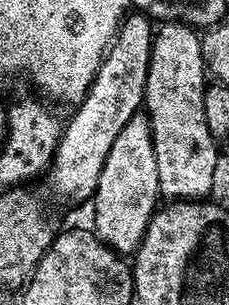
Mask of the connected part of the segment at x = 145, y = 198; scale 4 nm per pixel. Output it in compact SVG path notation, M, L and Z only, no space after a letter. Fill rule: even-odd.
M137 114L130 118L130 122L126 122L126 126L122 126L122 130L118 130L118 138L114 138L110 154L106 154L102 174L98 174L96 195L90 201L93 224L91 227L100 237L100 241L108 245L113 252L135 253L160 199L158 158L154 158L152 131L147 115Z

